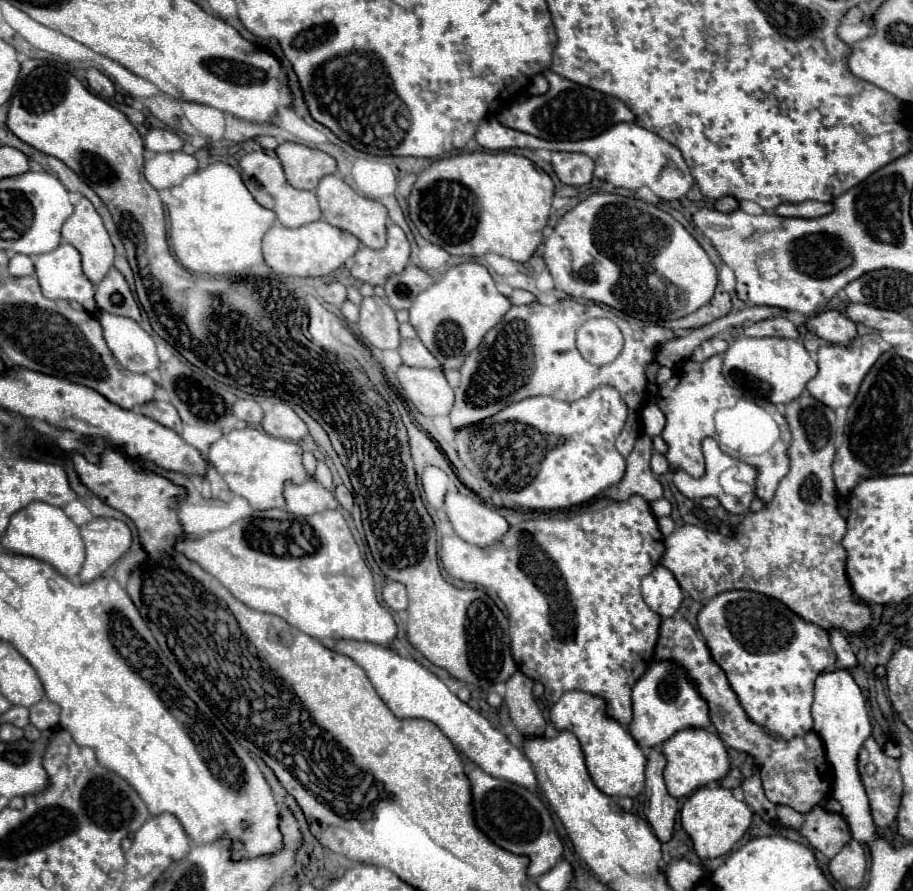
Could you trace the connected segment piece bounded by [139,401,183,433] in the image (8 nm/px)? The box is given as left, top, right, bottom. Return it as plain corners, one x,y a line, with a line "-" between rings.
151,401
151,403
143,405
139,411
141,411
143,415
151,417
153,421
157,421
157,423
161,423
161,425
173,429
175,433
181,433
183,423
181,423
181,417
179,417
177,409
175,409
171,403
165,403
165,401

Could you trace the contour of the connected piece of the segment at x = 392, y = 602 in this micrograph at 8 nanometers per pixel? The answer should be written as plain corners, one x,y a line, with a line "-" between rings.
389,581
383,587
383,599
385,603
393,609
393,611
403,611
407,609
407,591
405,585
397,583
397,581

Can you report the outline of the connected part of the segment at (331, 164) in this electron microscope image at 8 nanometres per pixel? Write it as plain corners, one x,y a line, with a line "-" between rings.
281,143
275,153
285,169
287,181
295,189
315,191
321,177
337,171
337,163
331,155
299,143

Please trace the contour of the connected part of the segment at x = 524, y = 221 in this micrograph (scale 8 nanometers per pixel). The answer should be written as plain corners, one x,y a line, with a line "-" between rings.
475,151
475,153
459,153
443,159
435,159
427,169
423,169
413,185
409,203
409,217
419,229
419,233
441,245
451,255
485,255
497,253
513,261
527,261
535,247
543,239
543,227
547,225
549,209
553,199
553,181
551,177
539,169
533,161
523,155
515,155
509,151

